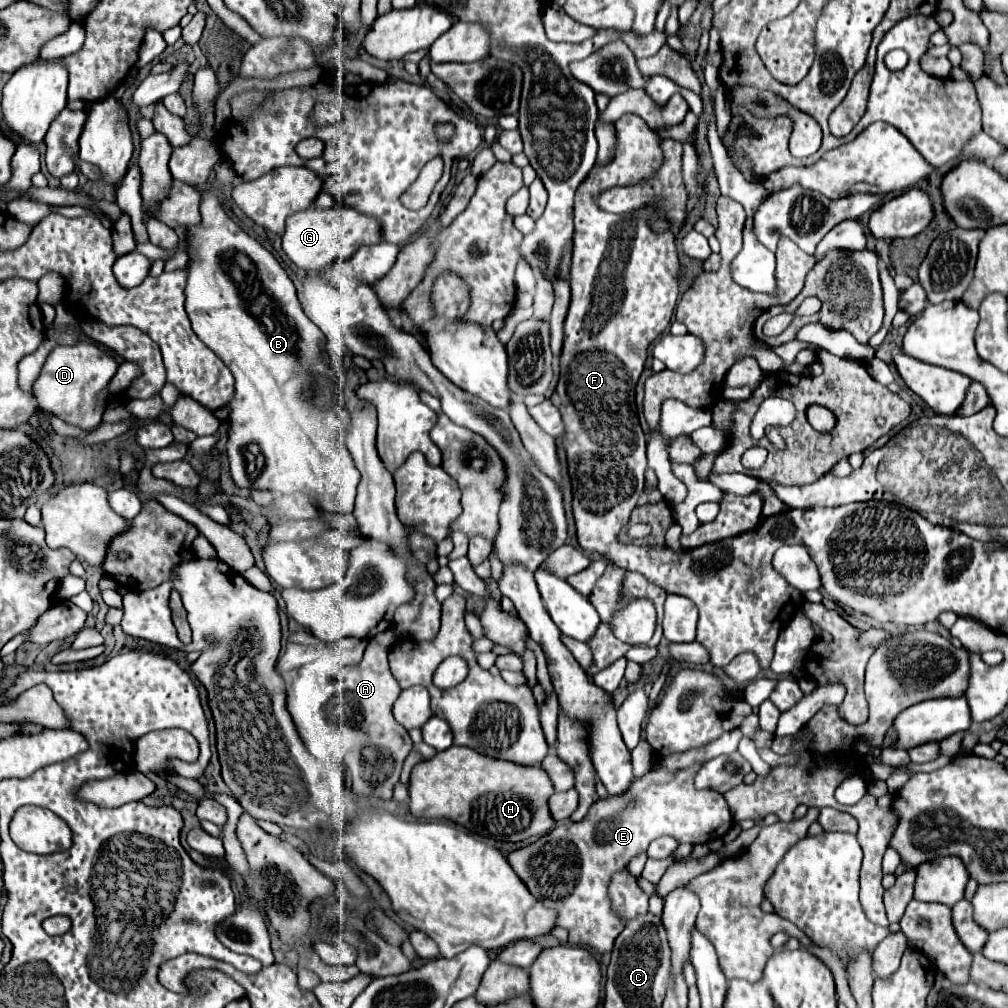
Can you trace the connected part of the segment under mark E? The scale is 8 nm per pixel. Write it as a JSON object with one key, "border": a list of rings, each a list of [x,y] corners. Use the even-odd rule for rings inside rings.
{"border":[[[657,759],[653,769],[643,779],[633,781],[625,795],[605,801],[597,799],[581,823],[561,823],[549,835],[507,855],[509,865],[527,889],[545,907],[557,911],[557,925],[569,931],[571,945],[589,945],[599,953],[613,949],[613,941],[623,931],[625,921],[611,911],[607,895],[609,879],[635,855],[647,851],[653,839],[667,835],[679,843],[699,845],[721,839],[733,827],[725,797],[717,791],[697,791],[693,787],[693,777],[699,767],[667,773]],[[567,841],[573,845],[567,845]]]}

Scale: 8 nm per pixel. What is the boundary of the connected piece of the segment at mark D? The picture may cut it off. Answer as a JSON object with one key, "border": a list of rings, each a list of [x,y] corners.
{"border":[[[79,341],[73,347],[59,345],[49,353],[49,357],[41,369],[41,375],[35,381],[33,395],[39,401],[39,407],[43,411],[57,415],[65,423],[79,427],[83,431],[83,435],[87,435],[89,431],[97,429],[103,421],[105,401],[99,399],[99,395],[107,389],[117,367],[119,365],[117,365],[115,357],[91,341],[89,343]]]}

